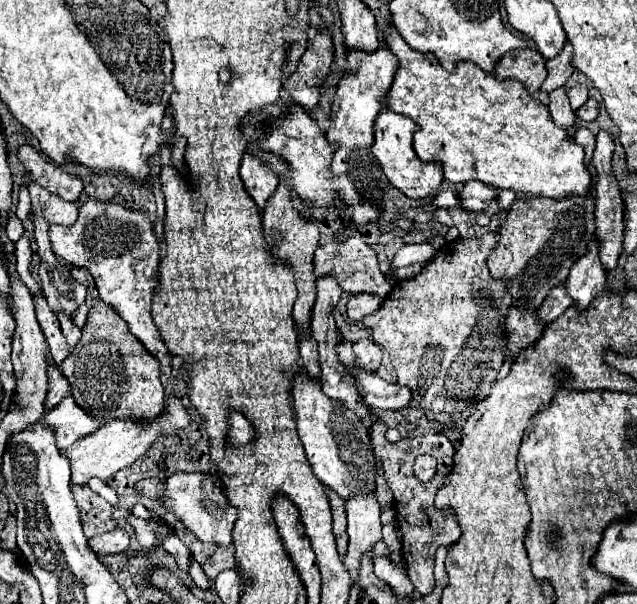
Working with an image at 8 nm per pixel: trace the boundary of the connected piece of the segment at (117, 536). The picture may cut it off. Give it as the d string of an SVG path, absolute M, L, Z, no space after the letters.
M115 528L107 534L89 538L89 542L97 554L117 554L129 548L129 534L123 528Z

